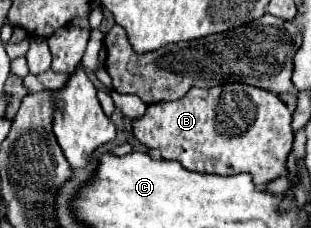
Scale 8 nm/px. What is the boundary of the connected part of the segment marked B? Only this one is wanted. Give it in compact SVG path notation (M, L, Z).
M227 83L213 89L193 87L193 91L185 95L185 99L149 105L147 113L141 119L133 121L133 135L149 149L157 149L163 159L179 161L189 171L215 175L251 173L255 183L263 187L273 179L287 175L287 161L293 153L291 119L291 111L275 93L251 85Z

